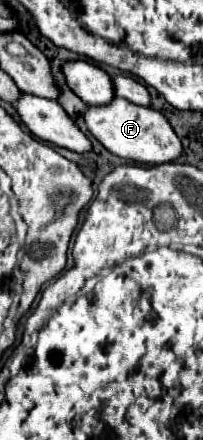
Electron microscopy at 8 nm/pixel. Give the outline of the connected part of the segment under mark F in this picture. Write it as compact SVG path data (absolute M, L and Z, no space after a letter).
M114 98L104 106L86 106L84 122L88 132L112 154L140 164L162 164L176 160L182 152L180 138L174 134L170 122L152 108L130 104L126 98Z

